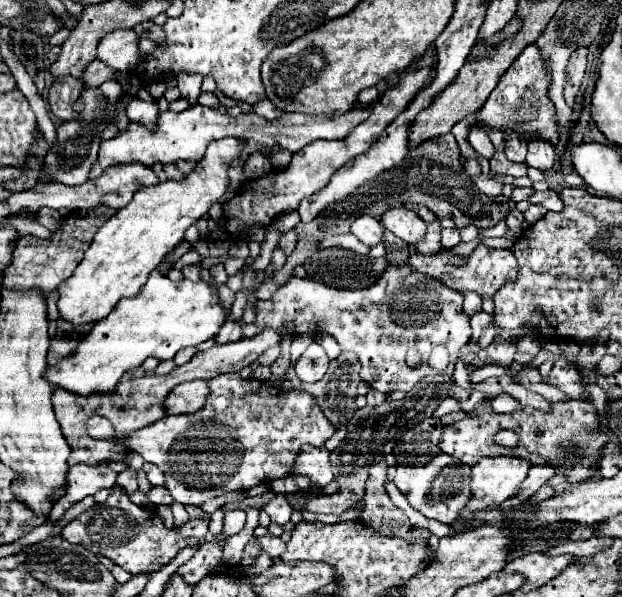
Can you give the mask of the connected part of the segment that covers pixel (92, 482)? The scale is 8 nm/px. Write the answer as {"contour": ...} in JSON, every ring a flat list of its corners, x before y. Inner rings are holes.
{"contour":[[74,465,68,471,68,491,66,495,52,507,48,523,58,521,64,511,74,505,76,501,84,499,86,495,94,495,100,489,112,489,116,487,116,473,108,467,90,467,90,465]]}

